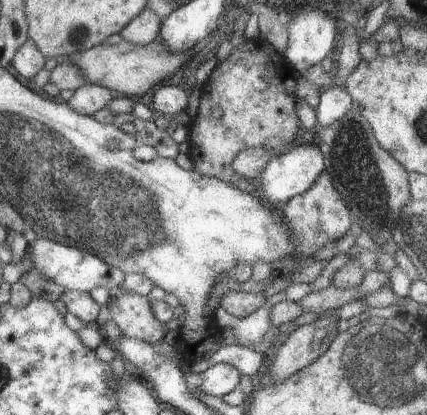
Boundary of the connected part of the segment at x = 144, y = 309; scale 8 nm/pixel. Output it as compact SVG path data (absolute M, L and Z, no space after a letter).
M121 289L120 295L112 296L109 303L101 306L95 326L102 328L106 322L114 322L124 337L150 344L156 344L165 337L166 326L152 312L147 296L138 296Z

